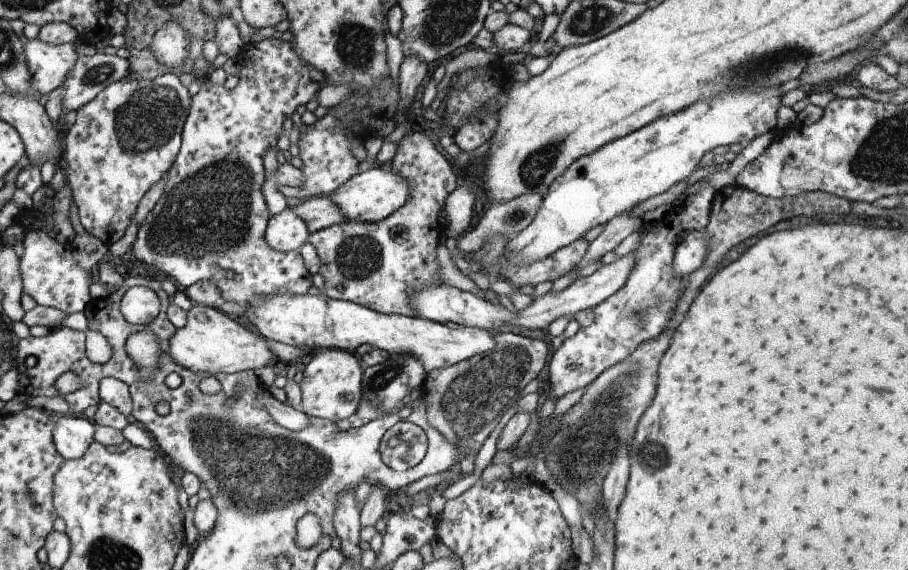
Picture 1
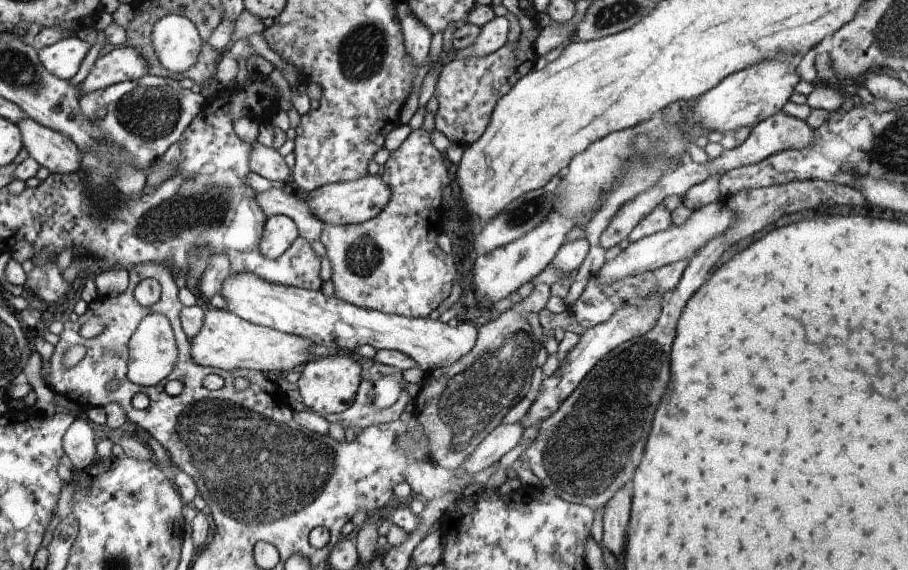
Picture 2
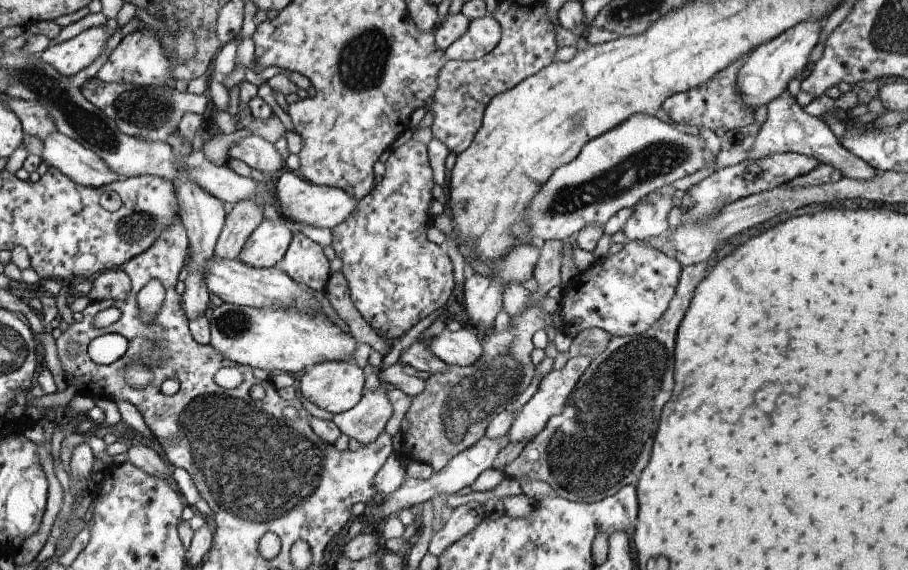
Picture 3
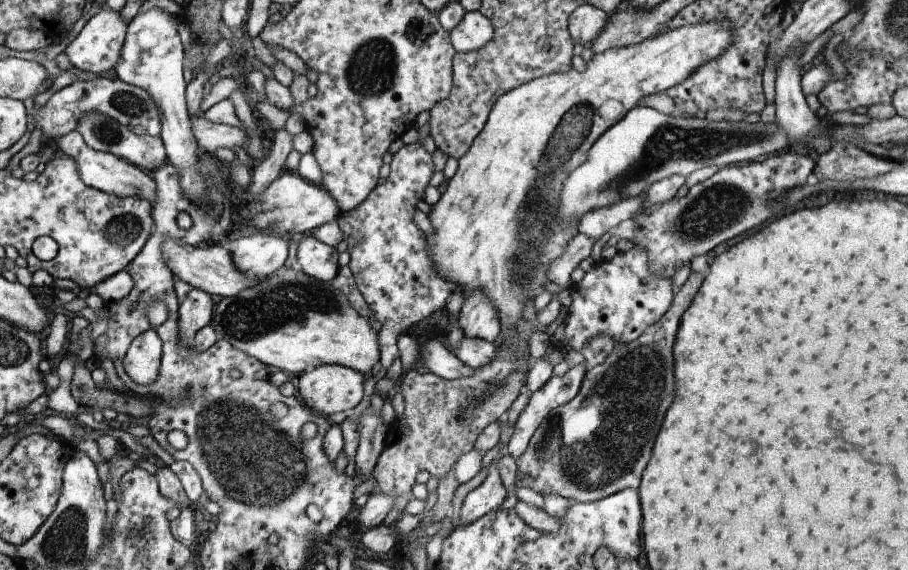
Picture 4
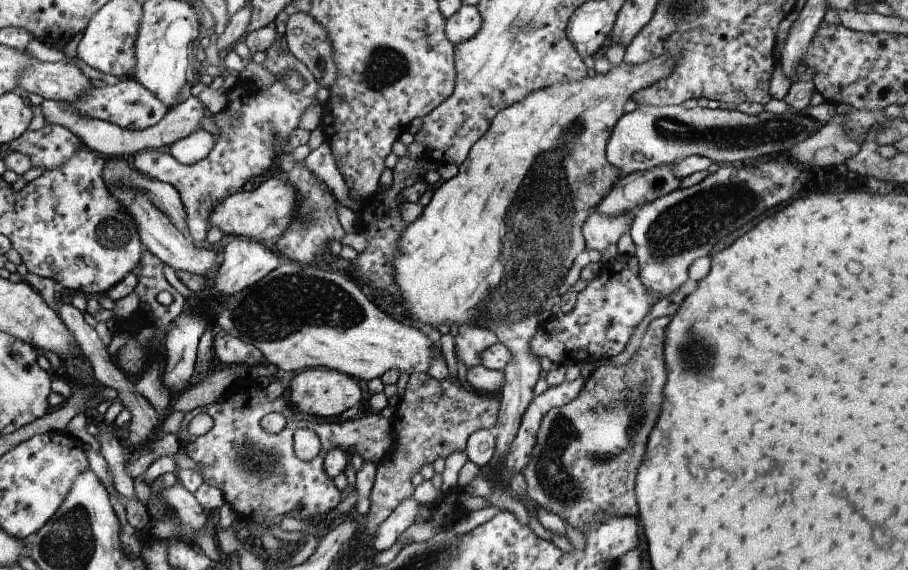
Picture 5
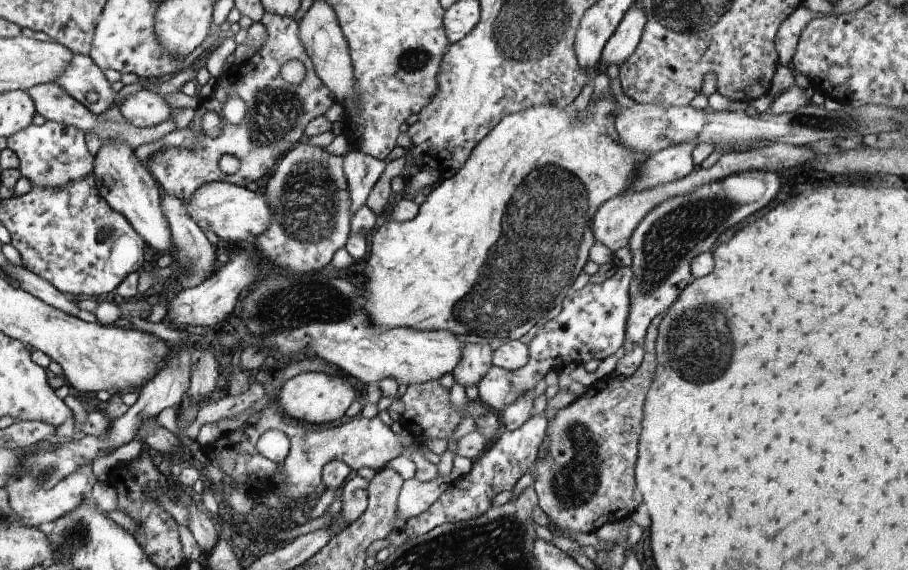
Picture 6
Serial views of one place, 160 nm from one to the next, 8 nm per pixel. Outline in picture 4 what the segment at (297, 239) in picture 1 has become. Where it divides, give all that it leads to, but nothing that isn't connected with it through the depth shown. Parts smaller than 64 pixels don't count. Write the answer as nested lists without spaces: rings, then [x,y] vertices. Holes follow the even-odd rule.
[[[252,230],[244,237],[232,239],[227,246],[238,272],[258,281],[282,270],[288,258],[289,241],[287,237]]]

